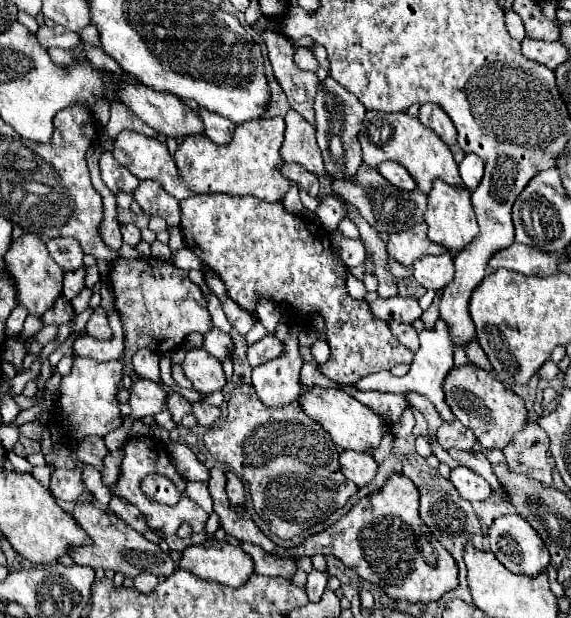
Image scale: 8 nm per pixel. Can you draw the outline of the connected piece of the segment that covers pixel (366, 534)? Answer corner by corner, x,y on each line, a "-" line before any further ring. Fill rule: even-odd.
211,468
209,492
213,496
213,508
219,516
221,528
243,542
251,542
263,548
269,554
281,558
297,558
297,556
317,556
317,554
333,554
345,566
353,568
363,580
381,586
395,600
407,602
437,602
443,594
459,588
459,568
455,558
433,538
431,530
419,518
419,490
413,486
409,478
403,474
393,474
381,492
361,498
351,512
347,512
339,522
329,526
321,534
309,536
297,548
281,548
273,544
251,520
245,512
245,518
237,518
233,510
229,510
229,498
225,498
225,474
221,468

